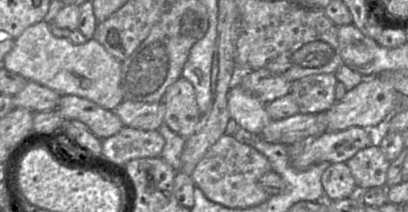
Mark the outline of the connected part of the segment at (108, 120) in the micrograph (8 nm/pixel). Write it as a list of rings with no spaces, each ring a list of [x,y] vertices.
[[[62,95],[56,110],[64,120],[84,123],[101,140],[115,135],[124,127],[113,110],[76,95]]]

